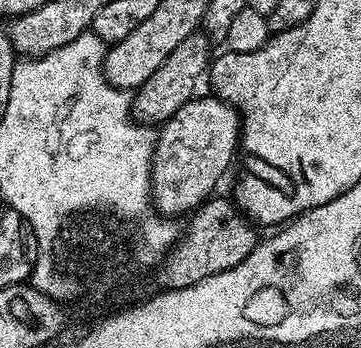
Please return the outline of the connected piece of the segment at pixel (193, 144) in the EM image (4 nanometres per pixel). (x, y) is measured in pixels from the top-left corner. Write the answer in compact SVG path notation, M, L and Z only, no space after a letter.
M193 98L164 123L155 137L150 163L151 199L164 196L158 207L161 217L191 213L215 193L212 191L232 160L232 147L237 147L241 130L242 122L233 109L215 98Z

